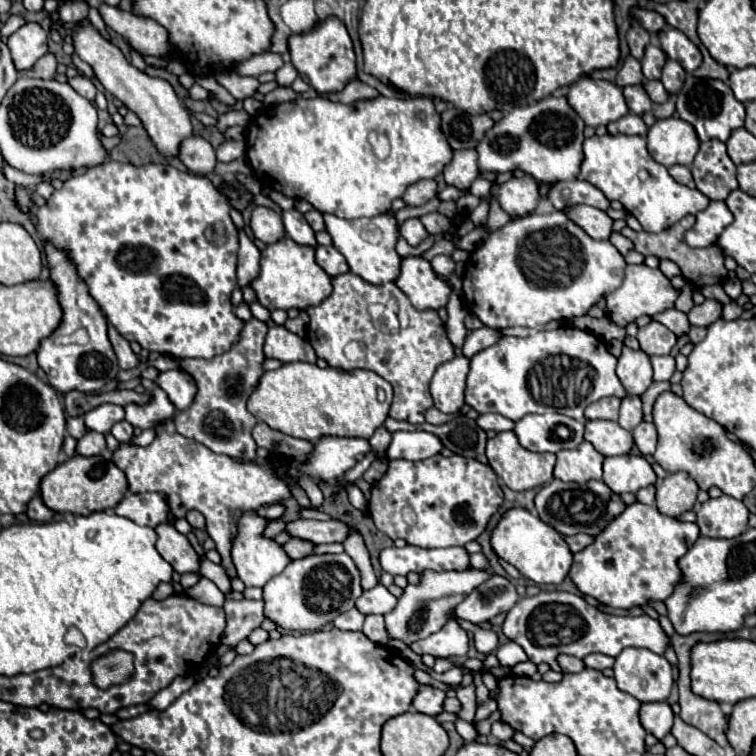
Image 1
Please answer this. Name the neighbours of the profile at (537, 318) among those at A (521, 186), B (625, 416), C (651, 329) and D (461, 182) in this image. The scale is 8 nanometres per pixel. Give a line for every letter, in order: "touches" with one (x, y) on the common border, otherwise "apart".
A: touches (525, 215)
B: apart
C: apart
D: apart

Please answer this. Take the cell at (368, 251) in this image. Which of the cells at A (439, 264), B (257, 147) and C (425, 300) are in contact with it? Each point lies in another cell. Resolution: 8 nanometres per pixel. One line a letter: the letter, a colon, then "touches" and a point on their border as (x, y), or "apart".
A: apart
B: touches (354, 218)
C: touches (400, 270)

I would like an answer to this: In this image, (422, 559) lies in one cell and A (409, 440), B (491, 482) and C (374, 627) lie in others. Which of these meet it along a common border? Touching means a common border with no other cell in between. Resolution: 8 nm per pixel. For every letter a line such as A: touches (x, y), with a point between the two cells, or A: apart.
A: apart
B: touches (435, 547)
C: apart

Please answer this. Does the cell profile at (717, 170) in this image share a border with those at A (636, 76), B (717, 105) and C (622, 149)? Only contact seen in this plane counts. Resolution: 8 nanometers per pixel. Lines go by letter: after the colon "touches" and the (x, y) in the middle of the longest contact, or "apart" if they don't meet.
A: apart
B: touches (713, 138)
C: touches (703, 193)

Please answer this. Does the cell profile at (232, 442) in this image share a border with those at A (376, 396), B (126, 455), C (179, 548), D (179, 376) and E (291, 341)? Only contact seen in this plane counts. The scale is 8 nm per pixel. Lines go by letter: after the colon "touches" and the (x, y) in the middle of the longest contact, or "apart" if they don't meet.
A: touches (250, 395)
B: touches (212, 449)
C: apart
D: touches (196, 387)
E: touches (264, 342)

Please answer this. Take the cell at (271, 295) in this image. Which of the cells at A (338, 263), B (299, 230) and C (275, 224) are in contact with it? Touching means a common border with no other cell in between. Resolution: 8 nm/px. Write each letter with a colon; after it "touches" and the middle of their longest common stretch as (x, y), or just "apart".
A: touches (320, 265)
B: touches (299, 244)
C: touches (277, 241)

